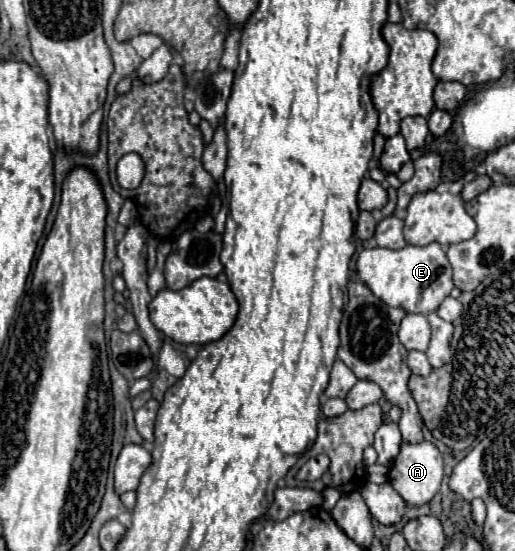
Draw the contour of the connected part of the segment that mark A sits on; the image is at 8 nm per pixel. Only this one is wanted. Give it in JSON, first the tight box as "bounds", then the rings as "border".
{"bounds":[389,441,443,507],"border":[[[423,441],[419,445],[403,443],[401,453],[397,455],[397,459],[393,461],[393,465],[389,469],[389,483],[403,497],[403,501],[411,507],[423,507],[425,503],[429,503],[433,499],[433,495],[439,491],[441,479],[443,479],[441,453],[437,451],[435,445],[431,445],[427,441]]]}

